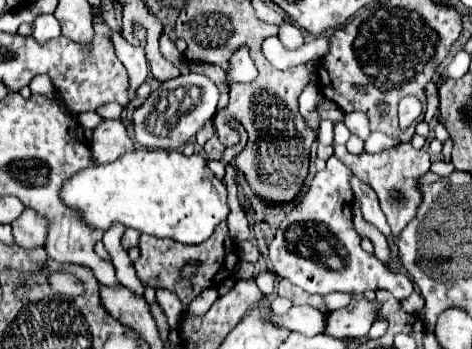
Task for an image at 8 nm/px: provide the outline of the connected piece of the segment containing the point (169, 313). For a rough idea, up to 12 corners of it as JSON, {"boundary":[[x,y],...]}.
{"boundary":[[157,288],[157,302],[175,330],[183,304],[173,292]]}

